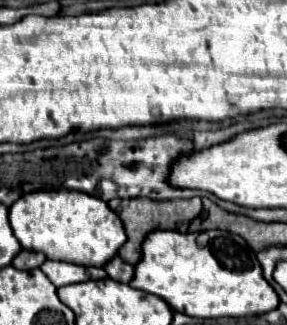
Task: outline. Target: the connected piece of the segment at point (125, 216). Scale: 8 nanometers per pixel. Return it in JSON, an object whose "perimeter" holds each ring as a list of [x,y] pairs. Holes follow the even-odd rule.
{"perimeter":[[[124,199],[122,205],[120,205],[120,219],[126,227],[126,235],[128,235],[128,241],[120,247],[118,251],[118,257],[122,257],[126,263],[130,265],[136,265],[140,259],[142,259],[142,243],[144,239],[148,237],[148,233],[156,231],[156,229],[180,229],[184,225],[184,231],[188,231],[188,223],[198,215],[198,213],[190,213],[190,209],[198,209],[200,207],[200,199],[176,199],[176,201],[166,201],[166,203],[152,203],[150,199]],[[174,209],[184,209],[184,211],[174,211]]]}

